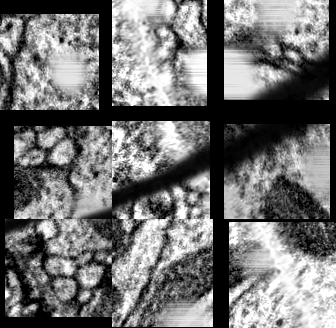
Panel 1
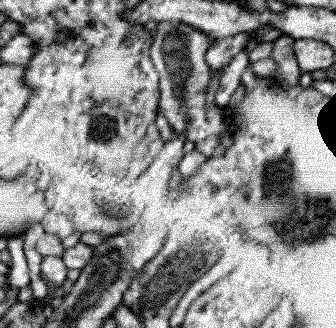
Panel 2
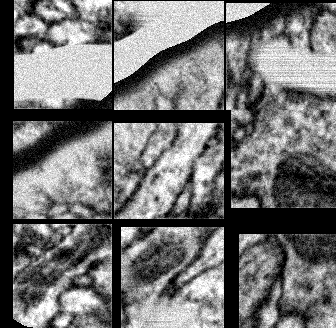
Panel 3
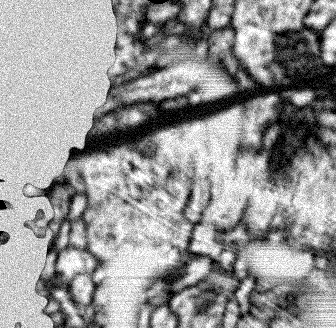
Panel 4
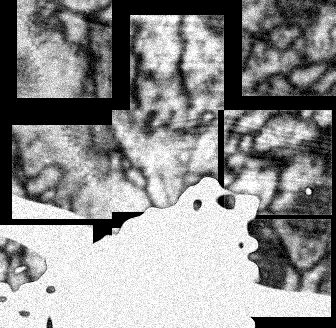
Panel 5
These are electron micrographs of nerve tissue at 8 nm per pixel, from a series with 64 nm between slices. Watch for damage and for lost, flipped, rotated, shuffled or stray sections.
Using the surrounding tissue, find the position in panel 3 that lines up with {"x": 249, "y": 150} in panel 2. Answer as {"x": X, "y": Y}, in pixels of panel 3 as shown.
{"x": 268, "y": 136}

